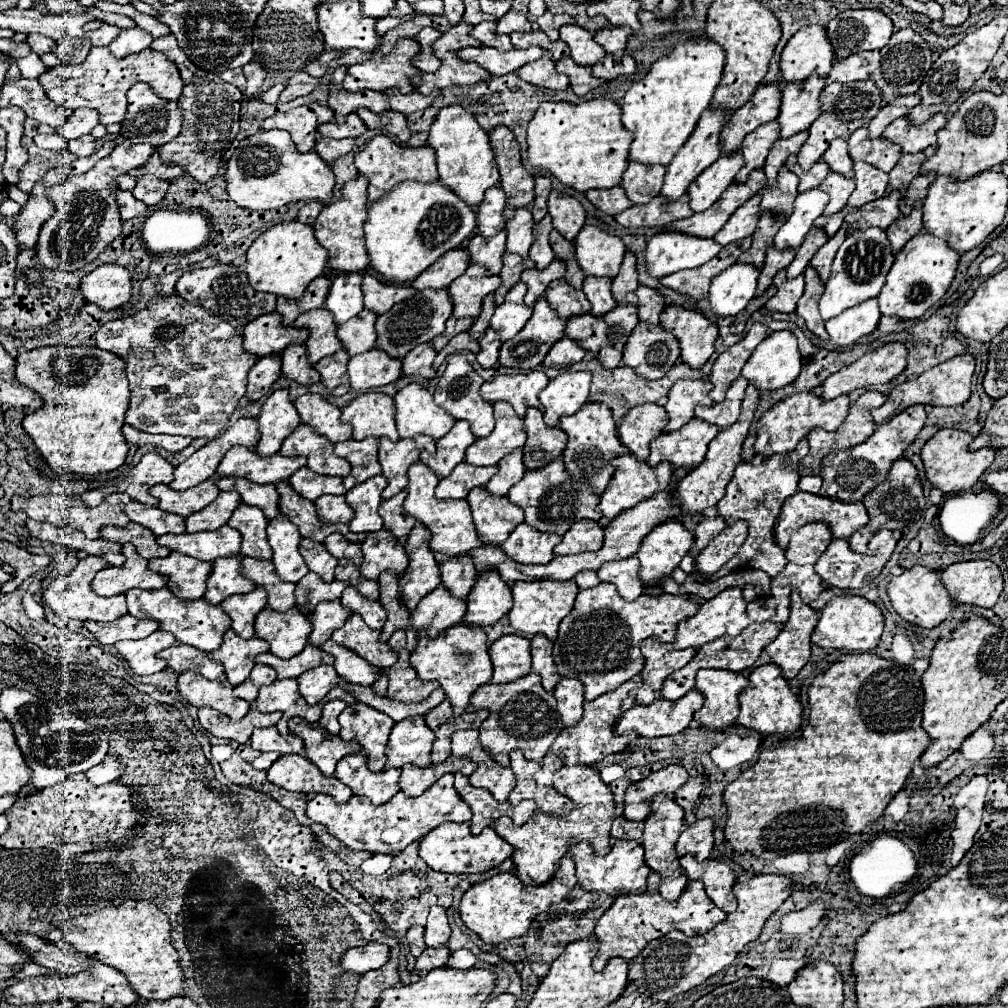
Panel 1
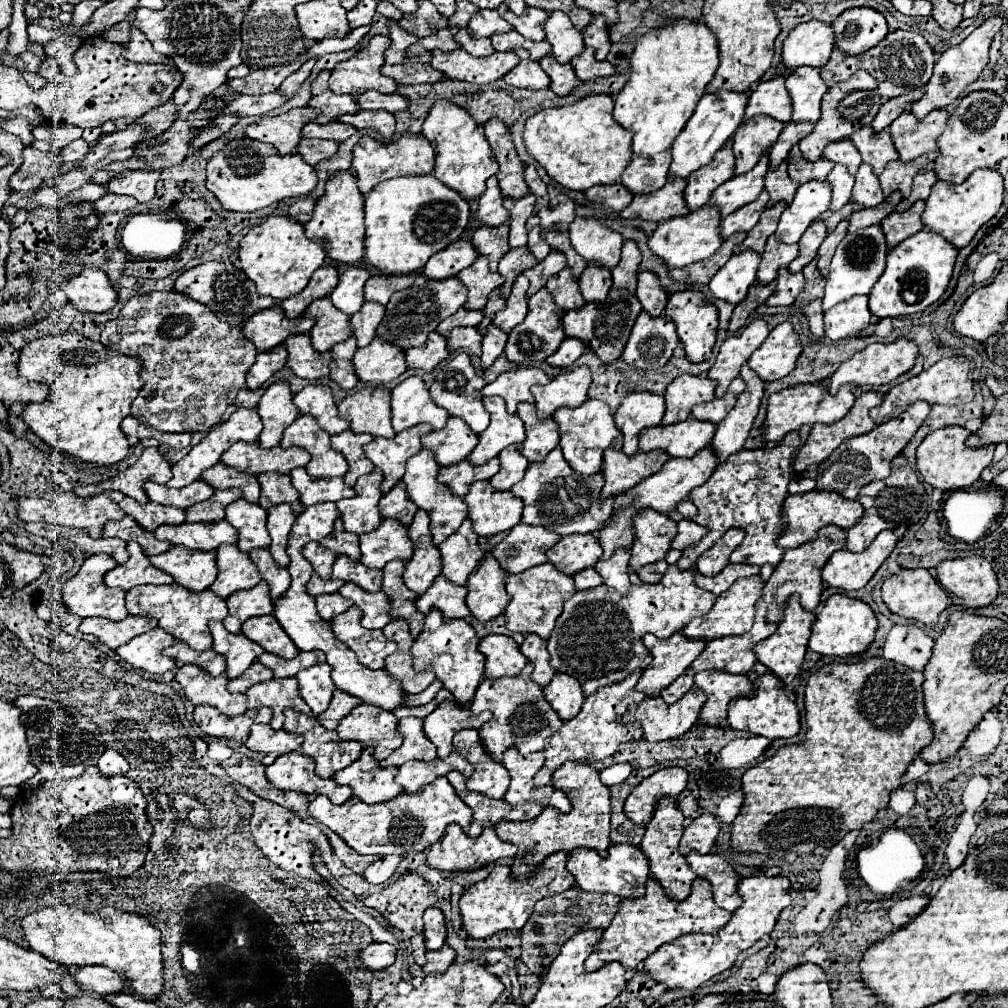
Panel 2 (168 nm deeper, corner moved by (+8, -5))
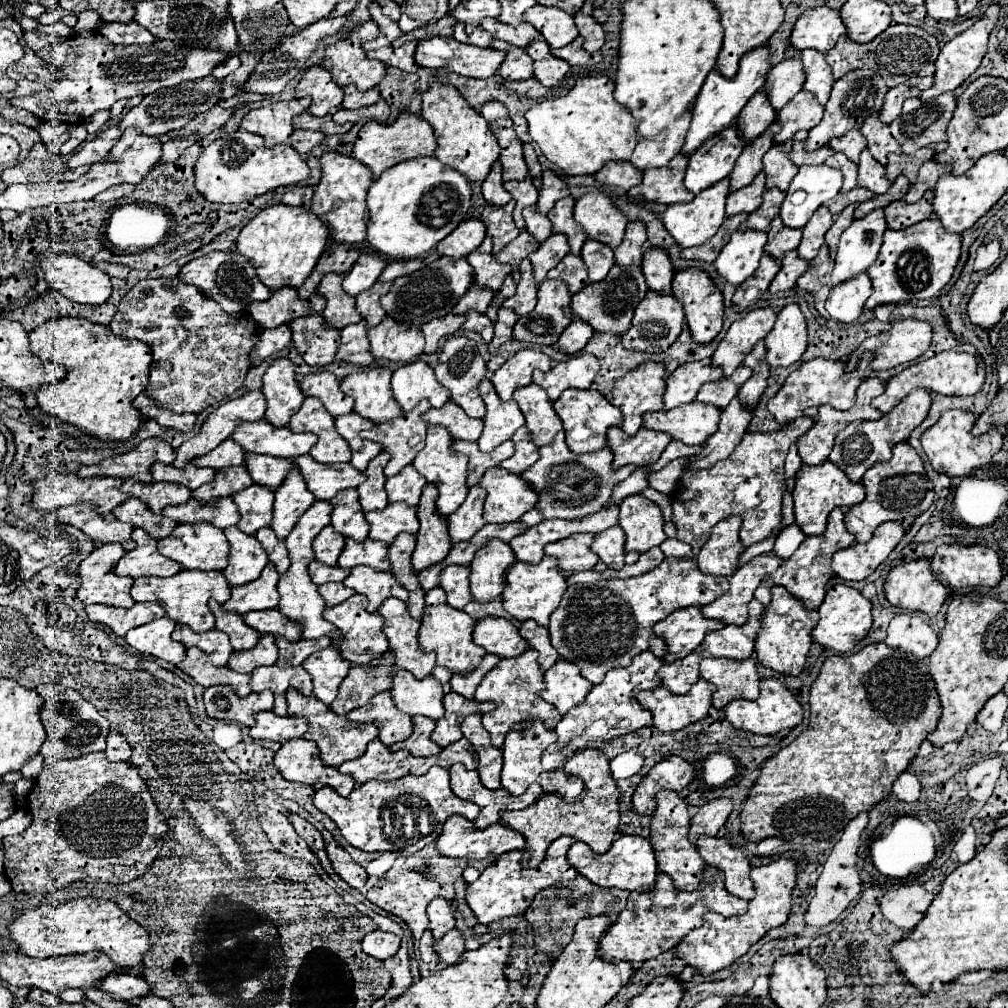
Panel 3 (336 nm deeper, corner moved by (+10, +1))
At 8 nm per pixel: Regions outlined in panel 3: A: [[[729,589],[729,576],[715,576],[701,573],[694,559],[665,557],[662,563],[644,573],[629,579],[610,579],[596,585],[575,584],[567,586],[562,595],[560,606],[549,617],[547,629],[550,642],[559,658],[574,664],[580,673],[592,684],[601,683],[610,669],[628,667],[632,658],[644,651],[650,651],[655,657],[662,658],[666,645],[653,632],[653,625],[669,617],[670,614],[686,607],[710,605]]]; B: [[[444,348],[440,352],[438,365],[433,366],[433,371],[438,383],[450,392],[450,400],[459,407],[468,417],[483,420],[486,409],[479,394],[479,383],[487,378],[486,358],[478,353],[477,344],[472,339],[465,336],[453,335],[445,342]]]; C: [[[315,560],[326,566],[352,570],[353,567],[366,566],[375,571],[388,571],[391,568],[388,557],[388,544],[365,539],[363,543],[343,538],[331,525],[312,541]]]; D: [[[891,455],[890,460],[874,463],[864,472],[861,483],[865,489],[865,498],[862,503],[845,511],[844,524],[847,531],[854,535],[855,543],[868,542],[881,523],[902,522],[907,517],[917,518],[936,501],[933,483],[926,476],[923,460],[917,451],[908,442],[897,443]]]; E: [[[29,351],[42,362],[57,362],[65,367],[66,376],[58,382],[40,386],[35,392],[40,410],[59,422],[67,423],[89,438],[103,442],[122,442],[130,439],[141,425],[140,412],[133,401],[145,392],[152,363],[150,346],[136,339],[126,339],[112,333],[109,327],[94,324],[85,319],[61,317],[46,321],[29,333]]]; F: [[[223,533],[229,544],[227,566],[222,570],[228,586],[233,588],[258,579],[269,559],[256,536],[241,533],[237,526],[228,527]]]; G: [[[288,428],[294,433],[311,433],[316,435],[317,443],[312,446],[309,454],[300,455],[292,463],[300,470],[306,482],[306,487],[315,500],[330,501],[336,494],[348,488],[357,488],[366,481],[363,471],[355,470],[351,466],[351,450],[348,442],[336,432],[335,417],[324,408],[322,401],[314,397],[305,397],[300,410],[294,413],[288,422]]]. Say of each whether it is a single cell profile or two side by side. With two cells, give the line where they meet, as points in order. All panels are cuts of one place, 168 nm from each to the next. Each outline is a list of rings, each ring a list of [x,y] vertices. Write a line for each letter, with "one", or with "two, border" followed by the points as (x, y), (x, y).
A: one
B: one
C: two, border (345, 538), (342, 550), (337, 556), (337, 565)
D: one
E: one
F: one
G: two, border (308, 454), (318, 462), (326, 464), (348, 462)

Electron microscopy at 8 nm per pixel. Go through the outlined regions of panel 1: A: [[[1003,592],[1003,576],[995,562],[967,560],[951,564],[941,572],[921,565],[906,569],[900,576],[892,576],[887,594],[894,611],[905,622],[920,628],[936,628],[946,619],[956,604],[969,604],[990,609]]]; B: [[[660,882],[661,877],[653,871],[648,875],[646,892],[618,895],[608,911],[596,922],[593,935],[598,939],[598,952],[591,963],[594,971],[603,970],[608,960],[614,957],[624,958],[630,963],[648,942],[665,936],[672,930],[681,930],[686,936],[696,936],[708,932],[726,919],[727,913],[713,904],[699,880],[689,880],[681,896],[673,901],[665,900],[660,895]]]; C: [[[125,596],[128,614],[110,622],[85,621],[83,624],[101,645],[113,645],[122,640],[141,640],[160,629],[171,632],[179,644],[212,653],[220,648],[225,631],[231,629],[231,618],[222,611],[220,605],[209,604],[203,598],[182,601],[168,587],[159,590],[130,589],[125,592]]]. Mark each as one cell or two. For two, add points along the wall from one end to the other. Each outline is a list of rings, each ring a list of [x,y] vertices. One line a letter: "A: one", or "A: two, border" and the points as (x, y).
A: two, border (940, 572), (941, 581), (954, 604)
B: one
C: two, border (128, 614), (139, 618), (152, 619), (159, 628)

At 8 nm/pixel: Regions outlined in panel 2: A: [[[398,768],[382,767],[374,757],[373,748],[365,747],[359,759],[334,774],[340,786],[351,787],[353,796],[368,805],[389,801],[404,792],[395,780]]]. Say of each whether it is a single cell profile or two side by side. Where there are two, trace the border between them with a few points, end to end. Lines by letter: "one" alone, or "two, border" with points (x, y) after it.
A: one

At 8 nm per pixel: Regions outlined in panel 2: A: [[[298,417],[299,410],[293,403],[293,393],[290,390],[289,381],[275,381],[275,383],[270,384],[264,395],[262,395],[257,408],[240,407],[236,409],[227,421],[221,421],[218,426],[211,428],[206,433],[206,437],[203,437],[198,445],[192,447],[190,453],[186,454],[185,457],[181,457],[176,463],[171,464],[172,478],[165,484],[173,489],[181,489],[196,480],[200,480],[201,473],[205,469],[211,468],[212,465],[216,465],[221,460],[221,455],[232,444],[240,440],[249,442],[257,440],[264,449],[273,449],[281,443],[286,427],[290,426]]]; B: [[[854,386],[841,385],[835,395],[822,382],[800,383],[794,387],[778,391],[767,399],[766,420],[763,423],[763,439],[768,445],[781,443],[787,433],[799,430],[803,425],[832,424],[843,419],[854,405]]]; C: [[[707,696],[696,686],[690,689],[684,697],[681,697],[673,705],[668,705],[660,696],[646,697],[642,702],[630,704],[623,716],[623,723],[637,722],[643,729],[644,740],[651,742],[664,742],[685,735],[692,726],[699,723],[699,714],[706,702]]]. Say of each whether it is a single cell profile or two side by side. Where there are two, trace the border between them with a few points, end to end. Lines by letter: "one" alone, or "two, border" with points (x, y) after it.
A: two, border (257, 408), (257, 413), (262, 421), (262, 427), (257, 440)
B: one
C: one

